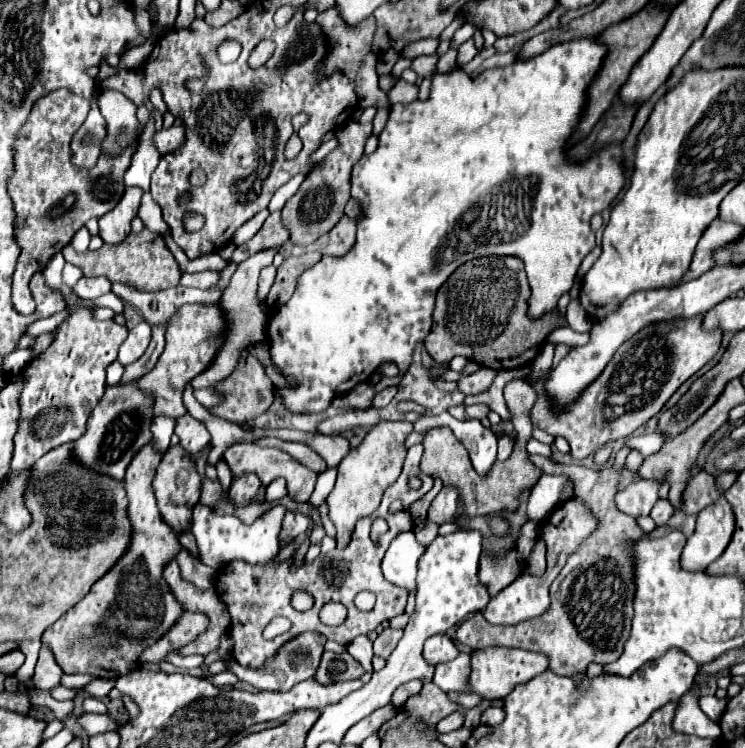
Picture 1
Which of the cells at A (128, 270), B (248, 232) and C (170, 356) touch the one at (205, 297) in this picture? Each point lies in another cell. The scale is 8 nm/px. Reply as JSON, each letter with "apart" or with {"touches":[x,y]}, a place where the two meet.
{"A":{"touches":[144,290]},"B":"apart","C":{"touches":[186,304]}}

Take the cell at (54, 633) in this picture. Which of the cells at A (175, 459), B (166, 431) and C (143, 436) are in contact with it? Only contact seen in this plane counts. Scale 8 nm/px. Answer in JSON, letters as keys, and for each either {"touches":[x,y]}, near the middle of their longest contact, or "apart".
{"A":{"touches":[156,500]},"B":{"touches":[155,448]},"C":{"touches":[132,458]}}

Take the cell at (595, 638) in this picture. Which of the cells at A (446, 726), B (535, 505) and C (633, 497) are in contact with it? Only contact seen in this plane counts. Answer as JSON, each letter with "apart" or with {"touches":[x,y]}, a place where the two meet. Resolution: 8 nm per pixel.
{"A":"apart","B":{"touches":[563,474]},"C":{"touches":[615,504]}}

